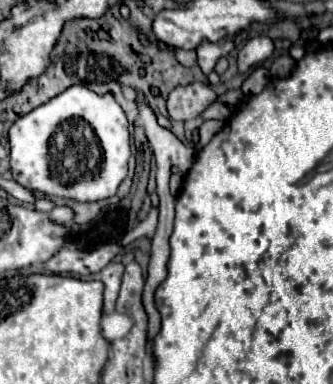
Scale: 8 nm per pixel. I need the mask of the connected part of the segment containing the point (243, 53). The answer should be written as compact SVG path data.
M267 36L251 38L238 53L238 72L249 72L255 64L263 62L265 58L269 58L271 52L273 52L273 42L271 42L271 38L267 38Z

